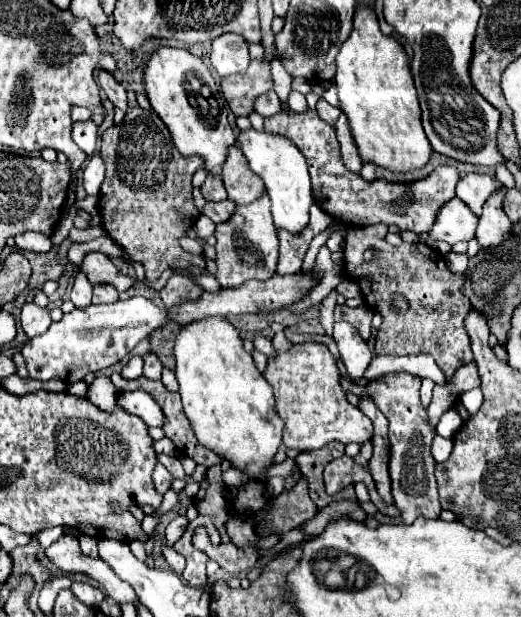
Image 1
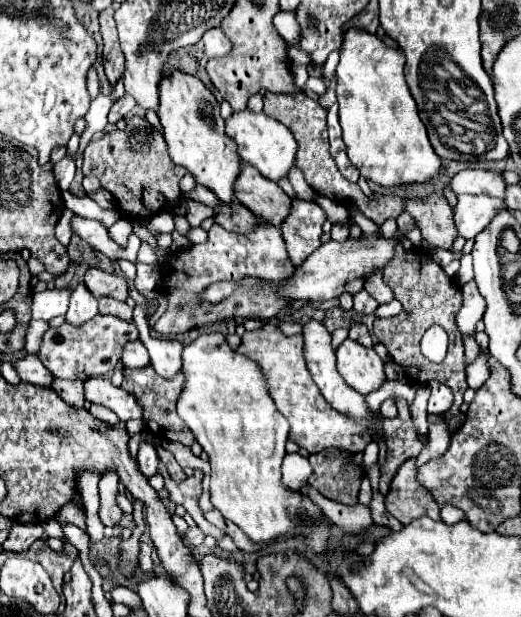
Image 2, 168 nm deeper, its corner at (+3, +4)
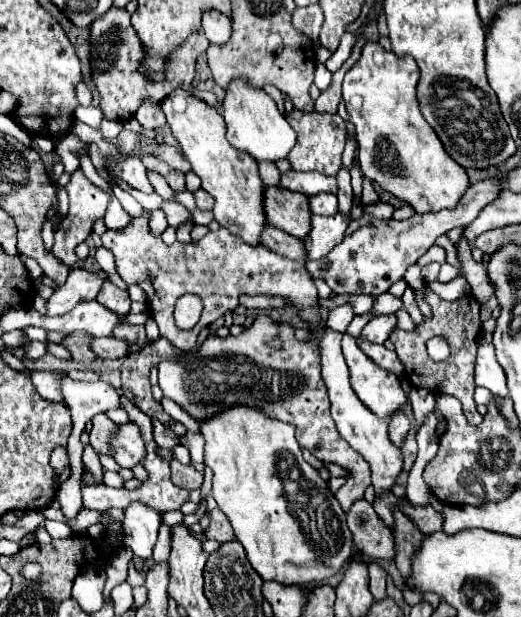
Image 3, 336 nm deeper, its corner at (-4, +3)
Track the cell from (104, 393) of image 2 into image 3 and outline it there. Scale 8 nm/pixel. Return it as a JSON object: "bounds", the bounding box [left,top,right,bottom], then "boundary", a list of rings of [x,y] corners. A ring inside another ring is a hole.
{"bounds":[62,378,120,474],"boundary":[[[70,378],[64,380],[62,384],[62,394],[68,402],[68,408],[72,412],[72,436],[68,440],[68,458],[70,458],[70,466],[72,466],[72,474],[82,474],[82,452],[84,452],[84,444],[80,442],[80,434],[84,432],[84,426],[88,424],[88,420],[100,412],[106,412],[110,408],[120,408],[120,396],[116,394],[116,390],[106,384],[106,382],[74,382]]]}

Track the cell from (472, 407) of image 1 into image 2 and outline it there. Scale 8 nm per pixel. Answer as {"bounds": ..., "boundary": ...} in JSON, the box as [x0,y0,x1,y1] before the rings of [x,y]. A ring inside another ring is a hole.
{"bounds":[466,355,489,389],"boundary":[[[483,355],[477,357],[475,363],[471,363],[469,367],[466,367],[467,383],[471,389],[479,389],[487,377],[489,377],[489,365],[483,361]]]}

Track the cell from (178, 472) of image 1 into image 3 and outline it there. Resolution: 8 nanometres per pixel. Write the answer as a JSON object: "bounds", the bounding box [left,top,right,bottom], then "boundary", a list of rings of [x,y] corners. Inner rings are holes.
{"bounds":[170,460,202,490],"boundary":[[[178,460],[170,462],[172,466],[172,482],[184,490],[196,490],[202,486],[202,472],[194,466],[182,466]]]}

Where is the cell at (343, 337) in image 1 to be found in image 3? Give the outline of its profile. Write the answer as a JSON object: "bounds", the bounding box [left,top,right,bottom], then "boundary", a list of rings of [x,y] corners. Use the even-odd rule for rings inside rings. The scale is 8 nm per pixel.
{"bounds":[342,334,408,420],"boundary":[[[344,334],[342,338],[342,352],[344,352],[344,358],[346,358],[346,364],[350,368],[350,376],[352,376],[352,388],[356,392],[356,396],[360,398],[360,402],[364,406],[368,406],[368,410],[382,418],[382,420],[390,420],[392,414],[396,414],[398,410],[402,410],[406,404],[408,404],[408,394],[406,390],[402,388],[400,380],[388,372],[388,370],[382,370],[378,368],[356,344],[356,338],[352,338],[350,334]]]}

